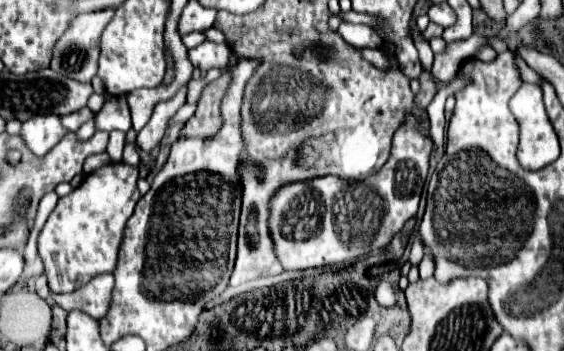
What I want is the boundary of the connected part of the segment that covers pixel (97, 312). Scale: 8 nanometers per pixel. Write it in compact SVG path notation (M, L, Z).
M107 274L103 278L95 278L95 282L89 282L83 290L77 290L75 294L55 294L51 292L49 298L61 306L63 310L73 310L73 308L85 308L85 312L97 320L103 318L103 314L109 312L111 306L111 296L113 296L113 276Z

